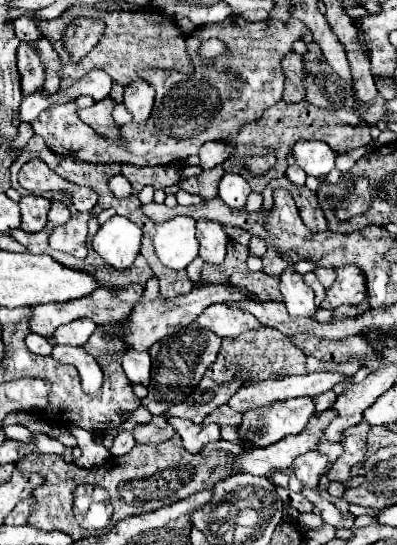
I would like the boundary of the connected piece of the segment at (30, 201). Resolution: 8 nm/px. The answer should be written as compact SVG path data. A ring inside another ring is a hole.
M30 194L30 196L22 196L18 204L22 212L22 224L20 224L22 230L38 232L46 226L46 212L50 208L50 200Z

